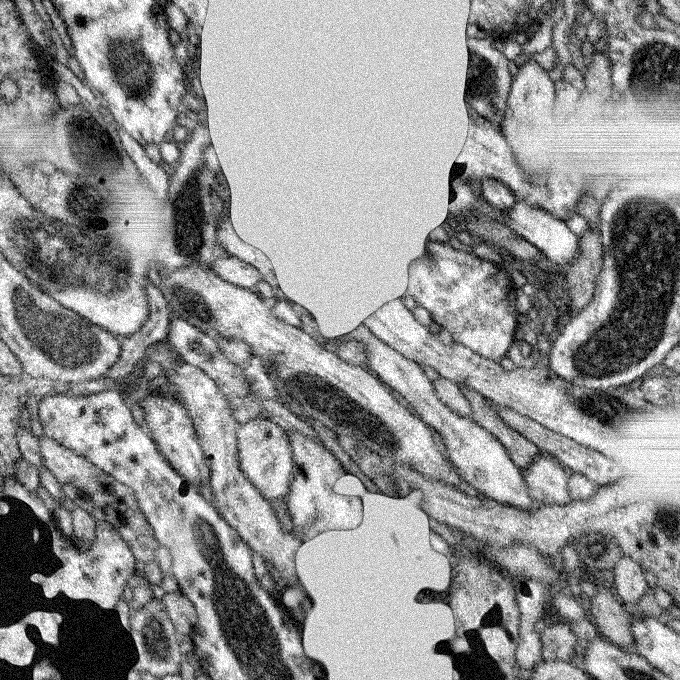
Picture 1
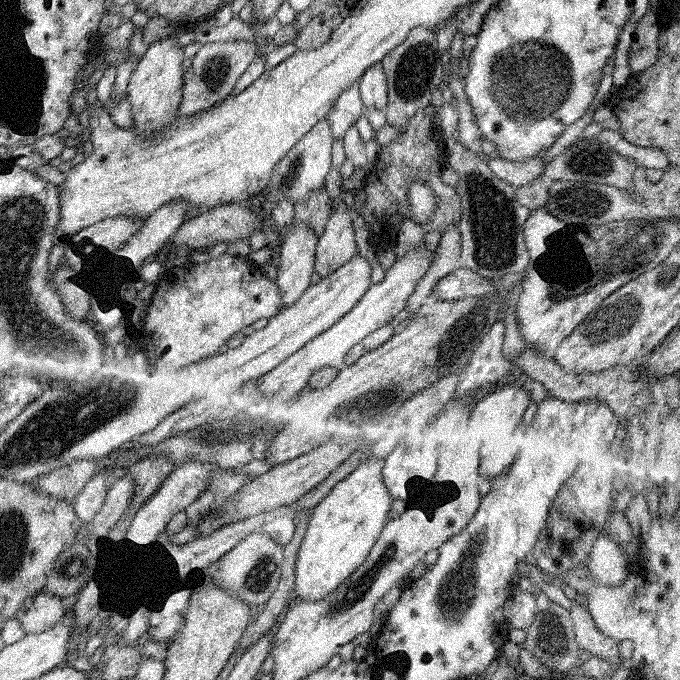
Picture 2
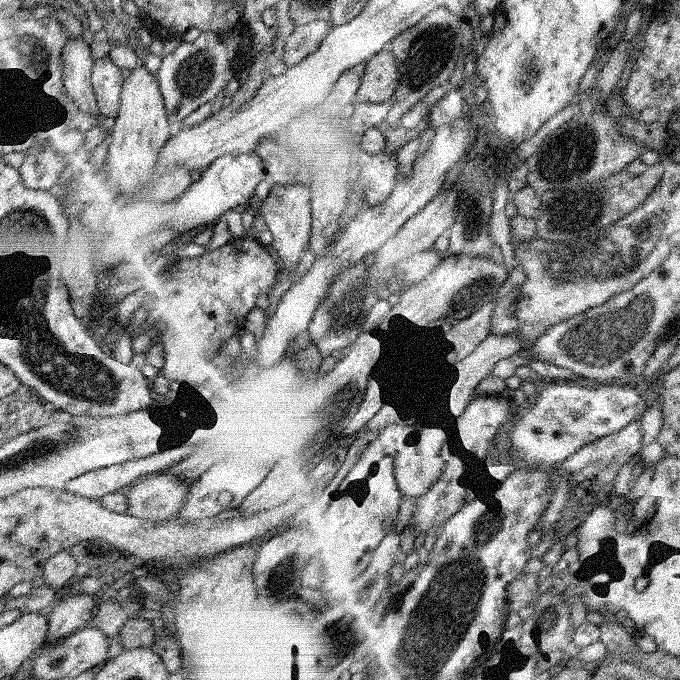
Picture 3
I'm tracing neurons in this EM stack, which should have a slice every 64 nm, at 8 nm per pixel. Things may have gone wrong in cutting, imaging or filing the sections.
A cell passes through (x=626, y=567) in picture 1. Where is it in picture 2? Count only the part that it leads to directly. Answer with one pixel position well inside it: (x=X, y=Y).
(x=47, y=612)

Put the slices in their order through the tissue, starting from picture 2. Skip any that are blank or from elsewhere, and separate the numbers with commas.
2, 1, 3

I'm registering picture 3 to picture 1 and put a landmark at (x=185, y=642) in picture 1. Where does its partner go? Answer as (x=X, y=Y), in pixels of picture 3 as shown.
(x=517, y=617)

